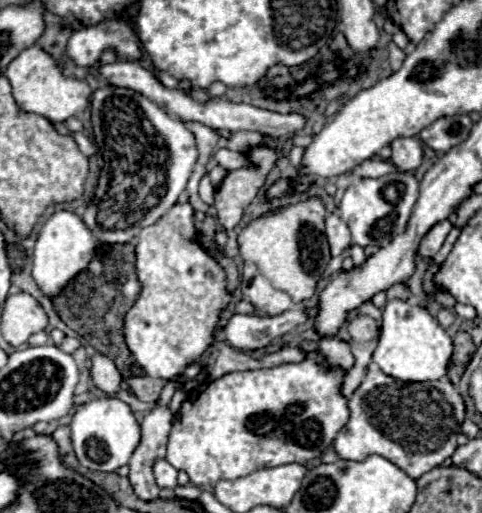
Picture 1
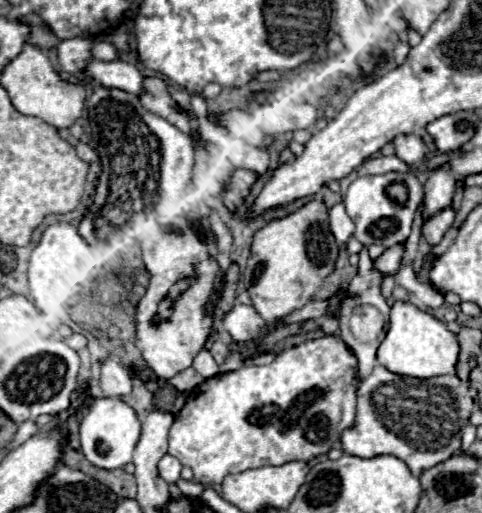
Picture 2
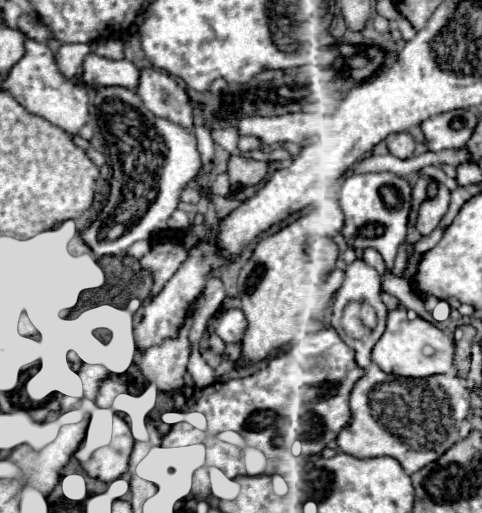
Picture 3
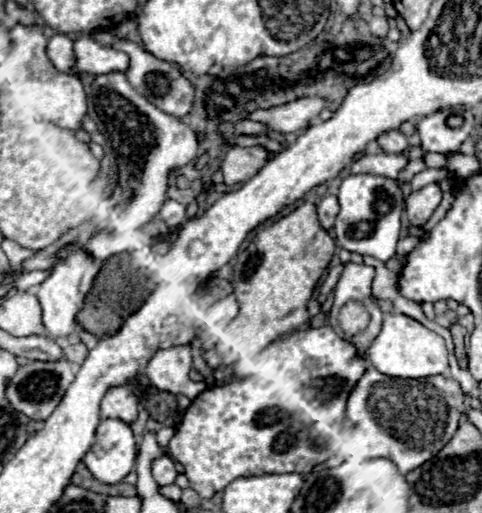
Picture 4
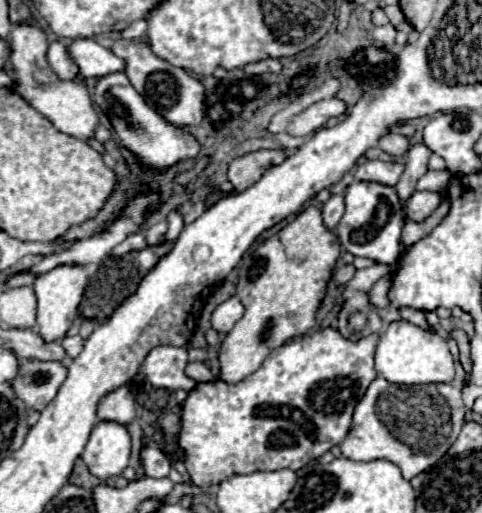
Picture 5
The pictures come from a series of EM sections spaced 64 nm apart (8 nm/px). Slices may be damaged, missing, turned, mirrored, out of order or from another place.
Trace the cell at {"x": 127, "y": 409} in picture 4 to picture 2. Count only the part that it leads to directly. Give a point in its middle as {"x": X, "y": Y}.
{"x": 115, "y": 382}

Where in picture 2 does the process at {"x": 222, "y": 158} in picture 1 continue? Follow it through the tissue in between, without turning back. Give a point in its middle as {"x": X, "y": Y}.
{"x": 258, "y": 160}

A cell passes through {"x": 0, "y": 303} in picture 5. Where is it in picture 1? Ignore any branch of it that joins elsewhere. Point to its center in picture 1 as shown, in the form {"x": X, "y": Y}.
{"x": 22, "y": 316}

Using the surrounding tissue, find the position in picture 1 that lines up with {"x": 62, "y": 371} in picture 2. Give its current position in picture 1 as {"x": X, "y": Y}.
{"x": 57, "y": 375}

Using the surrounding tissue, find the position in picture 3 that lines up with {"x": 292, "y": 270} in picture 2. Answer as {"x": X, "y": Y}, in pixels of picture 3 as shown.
{"x": 288, "y": 279}

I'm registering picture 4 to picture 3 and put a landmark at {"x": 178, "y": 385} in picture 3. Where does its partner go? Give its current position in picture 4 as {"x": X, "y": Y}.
{"x": 183, "y": 385}

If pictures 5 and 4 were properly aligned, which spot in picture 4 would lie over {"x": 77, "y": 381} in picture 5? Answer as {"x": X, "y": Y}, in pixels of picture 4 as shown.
{"x": 81, "y": 386}

